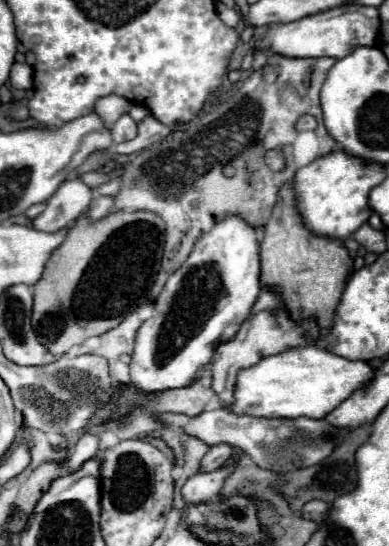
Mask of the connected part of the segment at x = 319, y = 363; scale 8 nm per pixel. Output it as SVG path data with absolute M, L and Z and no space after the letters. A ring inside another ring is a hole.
M305 345L297 349L283 351L279 355L271 355L261 359L255 367L243 369L237 375L235 385L235 405L231 405L231 411L237 415L253 415L253 417L311 417L311 419L323 419L333 411L341 401L345 401L361 383L369 383L373 379L373 367L367 361L351 361L341 355L335 355L327 351L321 345Z

